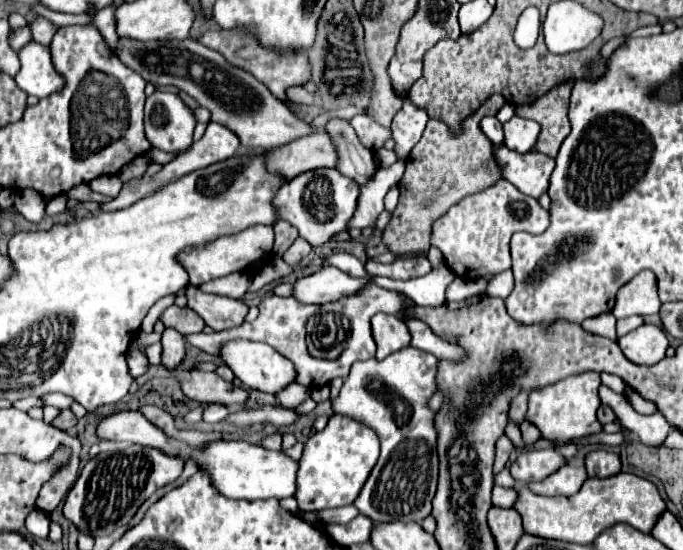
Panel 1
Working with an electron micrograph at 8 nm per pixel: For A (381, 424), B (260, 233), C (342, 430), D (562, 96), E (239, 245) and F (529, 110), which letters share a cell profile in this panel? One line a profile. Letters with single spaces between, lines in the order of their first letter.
A
B E
C
D F

